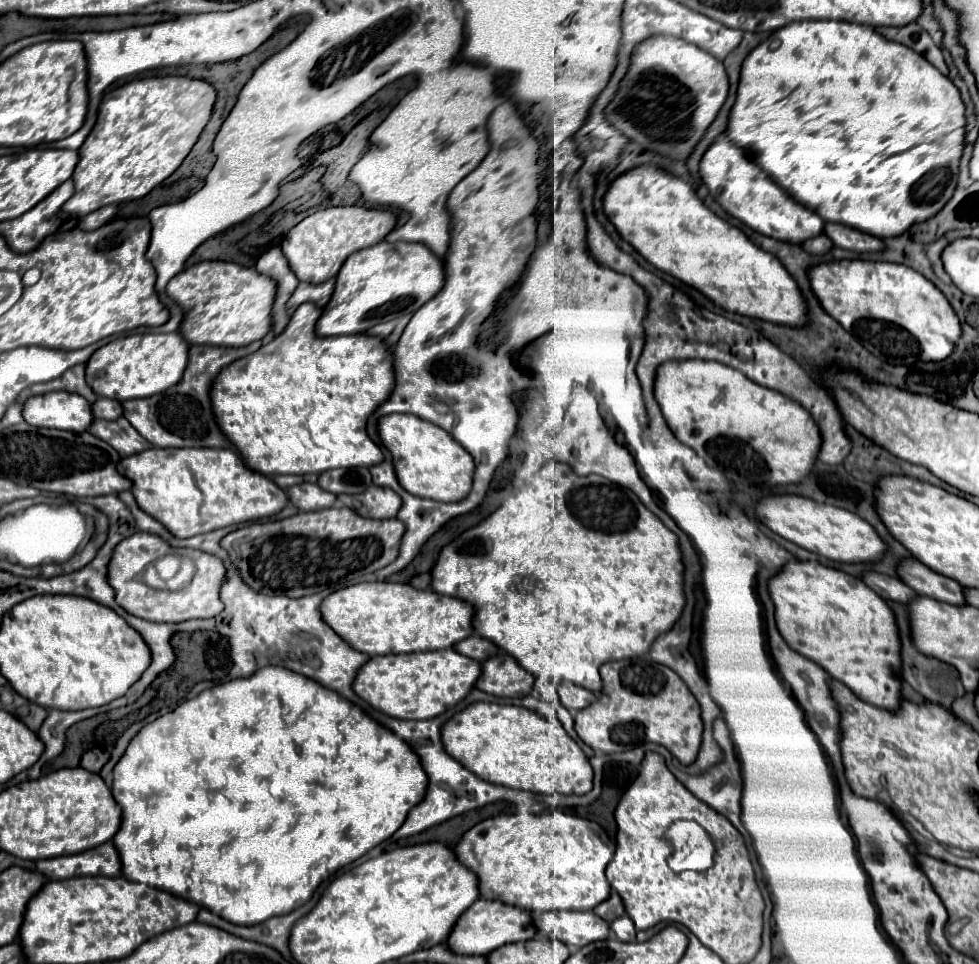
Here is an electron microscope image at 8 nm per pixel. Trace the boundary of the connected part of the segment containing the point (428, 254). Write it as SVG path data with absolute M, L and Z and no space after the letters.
M380 241L378 245L356 251L346 259L336 275L332 299L316 323L316 335L356 335L368 331L378 323L414 313L438 293L442 283L444 267L426 245Z

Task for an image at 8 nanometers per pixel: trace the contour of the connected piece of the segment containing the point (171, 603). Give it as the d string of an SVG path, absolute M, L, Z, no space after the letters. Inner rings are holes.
M142 531L122 539L122 543L114 547L108 563L108 585L116 593L116 603L130 615L154 623L180 623L216 617L224 609L218 599L224 575L226 569L218 557L194 549L174 549L160 537ZM183 555L192 557L194 565L191 561L184 561Z

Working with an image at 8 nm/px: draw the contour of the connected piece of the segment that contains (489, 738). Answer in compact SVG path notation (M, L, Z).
M472 703L454 717L450 717L442 725L442 745L444 751L458 759L468 771L472 771L476 777L498 783L502 787L530 791L530 793L544 793L552 795L554 791L562 795L584 795L592 789L592 767L584 751L578 747L578 743L564 731L562 723L550 723L544 717L524 709L524 707L512 707L512 705L498 705L498 703Z

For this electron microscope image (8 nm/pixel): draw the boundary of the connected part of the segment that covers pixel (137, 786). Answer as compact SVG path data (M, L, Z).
M266 667L258 669L248 679L234 679L202 691L194 699L184 701L174 711L144 725L136 733L114 767L112 797L122 809L122 821L112 841L122 861L122 875L128 881L144 883L170 895L178 895L184 901L210 909L214 915L234 925L258 925L270 917L286 915L304 905L312 897L314 889L336 869L356 861L366 851L398 831L408 811L422 801L424 791L426 773L416 753L412 753L412 749L400 737L372 721L338 693L332 693L330 689L306 679L304 675L284 667Z

